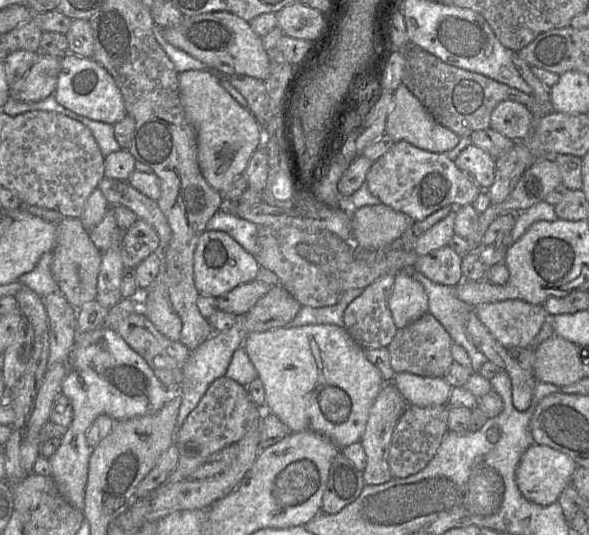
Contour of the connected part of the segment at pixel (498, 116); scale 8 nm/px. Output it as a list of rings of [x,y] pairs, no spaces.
[[[516,101],[499,102],[490,117],[490,128],[515,142],[526,138],[532,123],[532,112]]]

